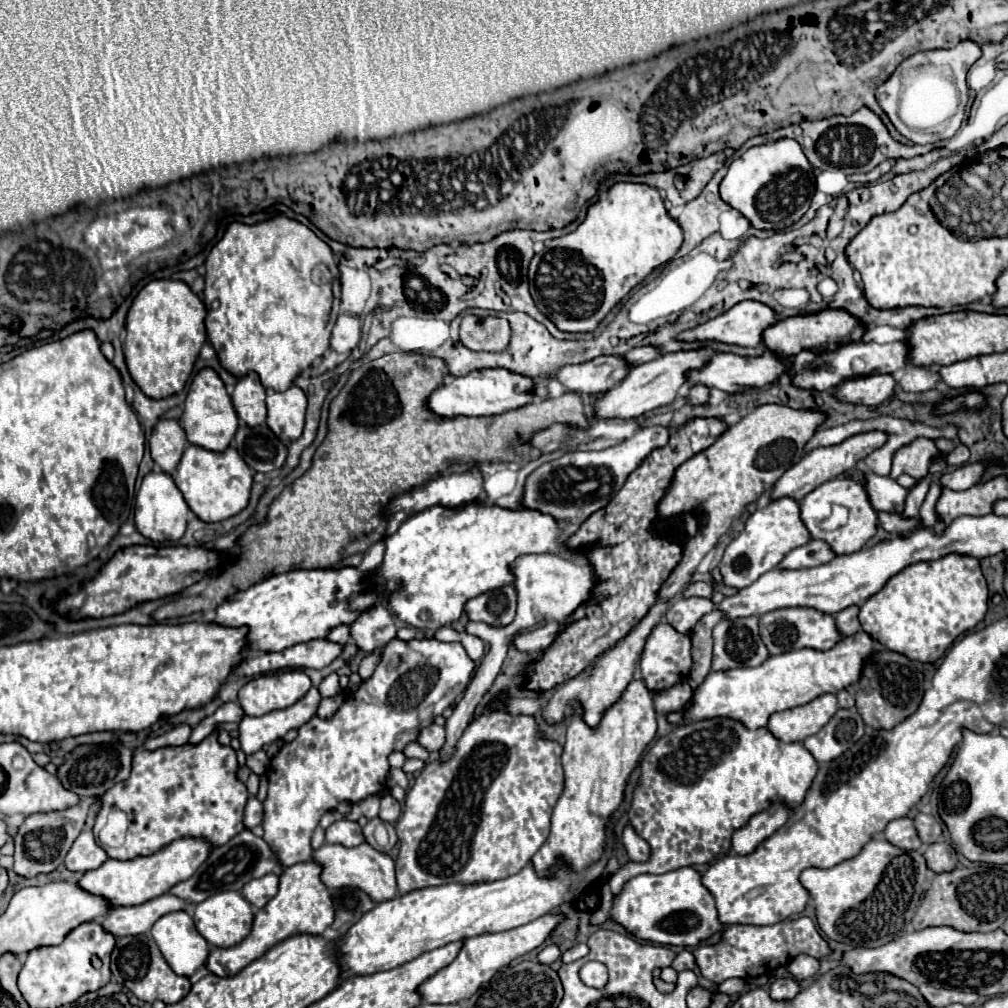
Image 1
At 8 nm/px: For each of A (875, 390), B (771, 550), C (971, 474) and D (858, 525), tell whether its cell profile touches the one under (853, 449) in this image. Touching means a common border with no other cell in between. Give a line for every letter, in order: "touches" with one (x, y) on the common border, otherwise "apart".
A: apart
B: touches (785, 496)
C: apart
D: touches (828, 480)

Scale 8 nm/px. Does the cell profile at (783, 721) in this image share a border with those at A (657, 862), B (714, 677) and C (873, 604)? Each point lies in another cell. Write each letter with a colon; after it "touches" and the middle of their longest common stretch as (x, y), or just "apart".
A: touches (780, 739)
B: touches (799, 706)
C: apart

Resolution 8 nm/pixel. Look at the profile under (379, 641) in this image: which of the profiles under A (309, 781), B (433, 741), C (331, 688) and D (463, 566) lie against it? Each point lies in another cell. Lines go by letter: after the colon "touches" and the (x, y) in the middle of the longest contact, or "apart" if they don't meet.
A: touches (388, 643)
B: apart
C: apart
D: touches (392, 610)

